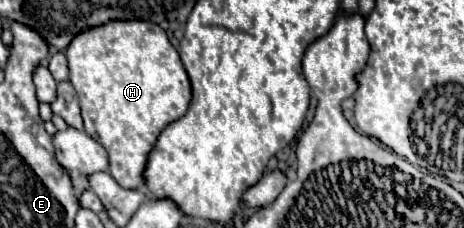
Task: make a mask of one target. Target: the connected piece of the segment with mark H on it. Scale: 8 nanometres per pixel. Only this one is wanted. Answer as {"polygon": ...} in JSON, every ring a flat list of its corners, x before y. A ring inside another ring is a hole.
{"polygon":[[114,20,104,26,90,28,78,34,70,42,66,58,70,66,70,84,74,86,80,98,84,130,88,136,92,136,106,148,110,156,110,168,108,168,110,174,122,188,130,190,146,188,144,168,148,162,148,154,156,144,158,134,170,122,182,118,192,100,190,80,176,48,170,44,166,32,158,24,144,20,130,20,130,22]]}

